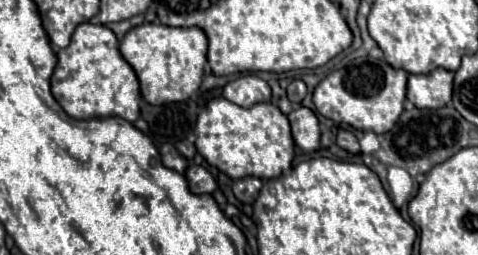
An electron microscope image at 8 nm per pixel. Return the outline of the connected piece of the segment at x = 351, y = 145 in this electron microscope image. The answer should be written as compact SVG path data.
M339 129L339 133L337 133L337 145L343 147L343 149L347 149L347 151L351 151L351 153L359 151L359 139L349 129Z

